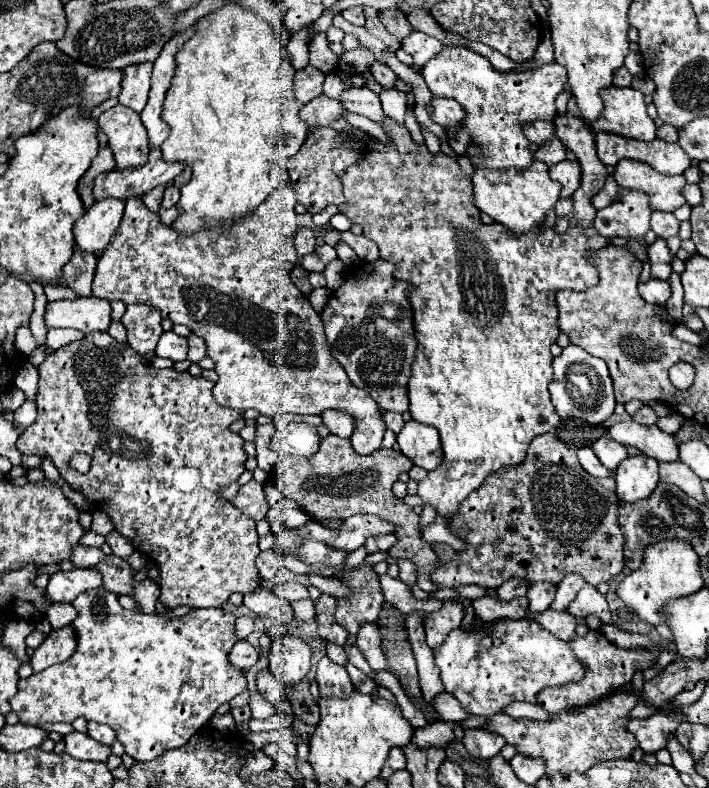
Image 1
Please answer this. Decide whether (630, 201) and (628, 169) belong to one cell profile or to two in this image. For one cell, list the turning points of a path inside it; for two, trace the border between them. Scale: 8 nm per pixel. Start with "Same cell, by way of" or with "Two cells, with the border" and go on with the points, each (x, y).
Two cells, with the border (621, 191), (638, 190), (641, 192), (645, 192), (645, 194), (649, 197), (649, 204), (652, 208), (652, 211)

